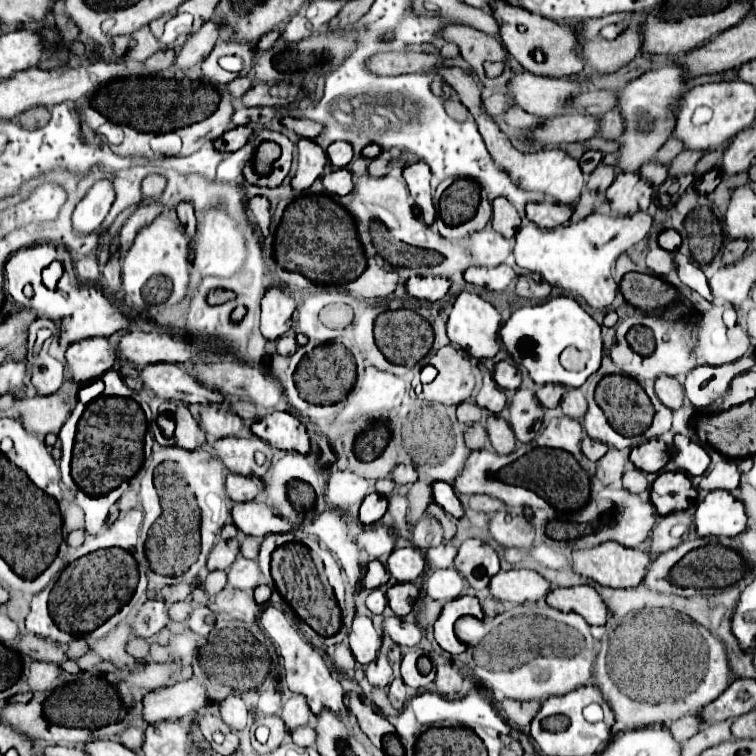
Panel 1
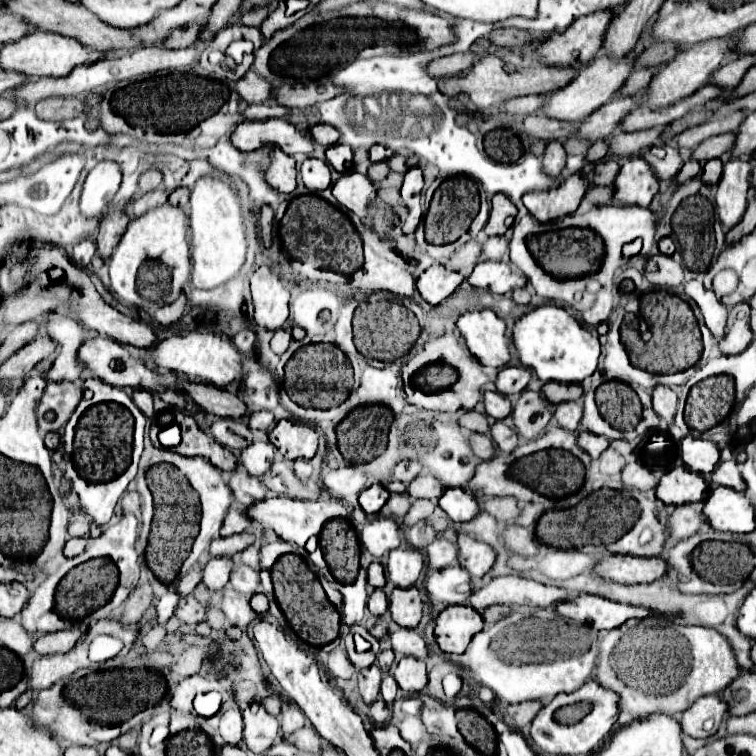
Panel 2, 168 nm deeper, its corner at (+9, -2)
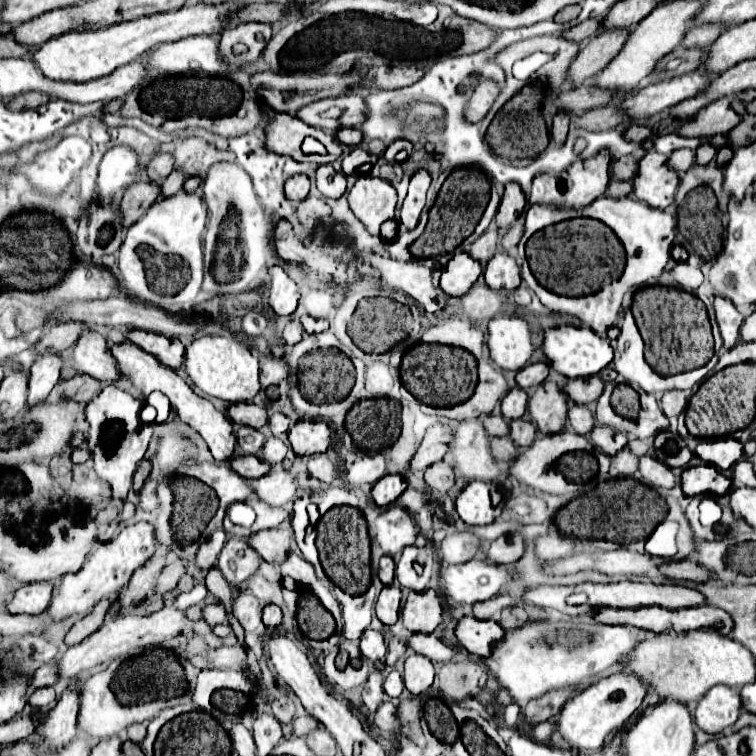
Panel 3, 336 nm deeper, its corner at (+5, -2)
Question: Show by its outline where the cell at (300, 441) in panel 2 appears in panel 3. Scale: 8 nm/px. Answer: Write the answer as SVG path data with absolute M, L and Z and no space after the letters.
M297 421L289 431L289 441L297 455L325 453L331 443L329 421Z

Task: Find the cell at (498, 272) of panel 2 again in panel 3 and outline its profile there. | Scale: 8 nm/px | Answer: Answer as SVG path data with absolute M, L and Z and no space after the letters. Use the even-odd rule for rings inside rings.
M497 253L485 267L485 283L491 289L517 289L521 283L521 275L519 275L519 267L515 263L515 259L507 253ZM489 265L491 265L491 273L489 273Z

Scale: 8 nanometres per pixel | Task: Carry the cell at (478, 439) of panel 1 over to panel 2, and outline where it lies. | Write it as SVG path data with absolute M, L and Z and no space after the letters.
M475 433L470 437L473 453L480 459L490 459L494 454L494 442L486 434Z

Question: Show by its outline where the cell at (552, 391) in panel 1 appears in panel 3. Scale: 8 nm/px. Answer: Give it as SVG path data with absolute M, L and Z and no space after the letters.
M599 375L595 377L587 377L587 379L575 379L575 381L569 381L565 385L565 393L575 401L575 403L591 403L591 401L597 401L599 395L603 393L603 381Z

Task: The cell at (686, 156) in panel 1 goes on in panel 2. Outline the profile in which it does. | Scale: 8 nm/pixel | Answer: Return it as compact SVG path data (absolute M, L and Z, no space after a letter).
M725 133L719 137L711 137L703 141L695 151L691 153L691 161L697 161L699 165L705 165L713 157L721 157L723 153L729 153L733 145L733 133Z

